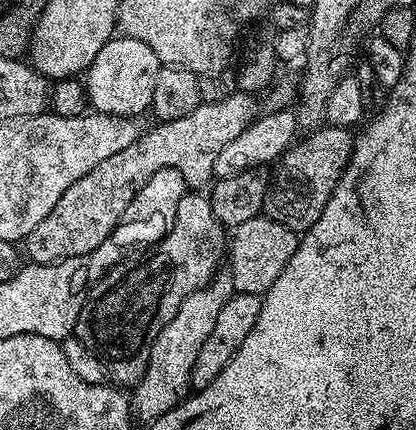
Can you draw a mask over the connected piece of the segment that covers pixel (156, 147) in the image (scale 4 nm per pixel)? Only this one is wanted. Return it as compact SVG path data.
M233 90L219 102L200 104L183 118L158 123L158 128L150 132L149 129L142 131L141 137L131 142L127 150L119 150L119 154L111 154L107 162L99 162L95 170L83 174L83 178L55 202L55 210L51 210L24 241L27 256L29 251L28 259L35 264L60 264L67 258L95 250L115 231L118 222L125 217L131 198L139 194L155 170L174 168L183 174L190 189L204 189L214 179L215 162L223 146L227 146L231 138L239 138L239 134L258 117L259 110L253 100L256 99L250 93Z

